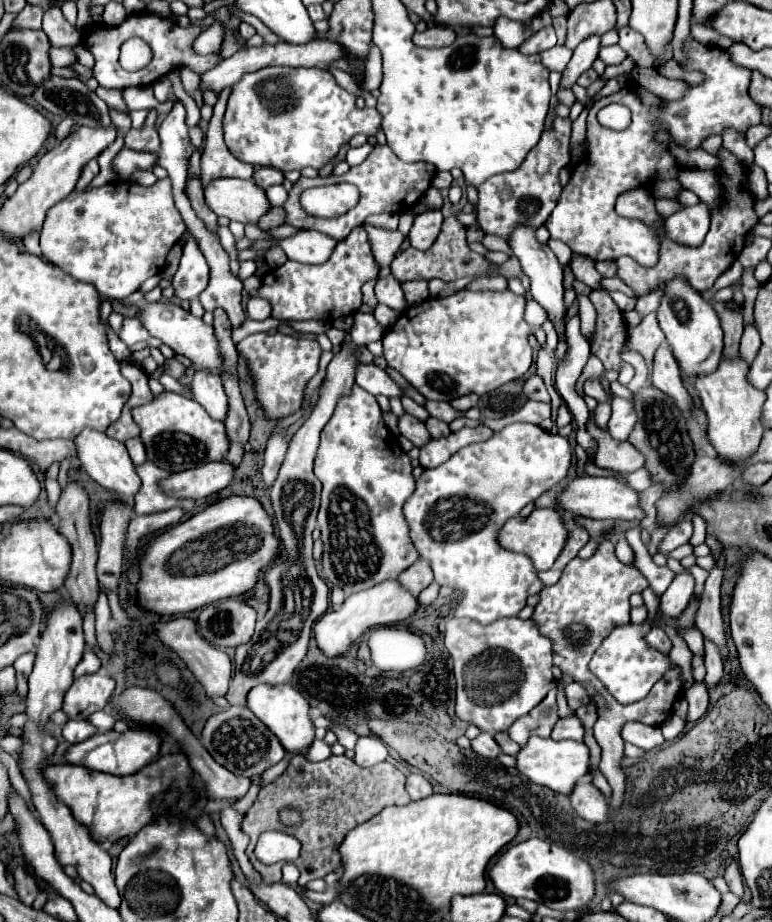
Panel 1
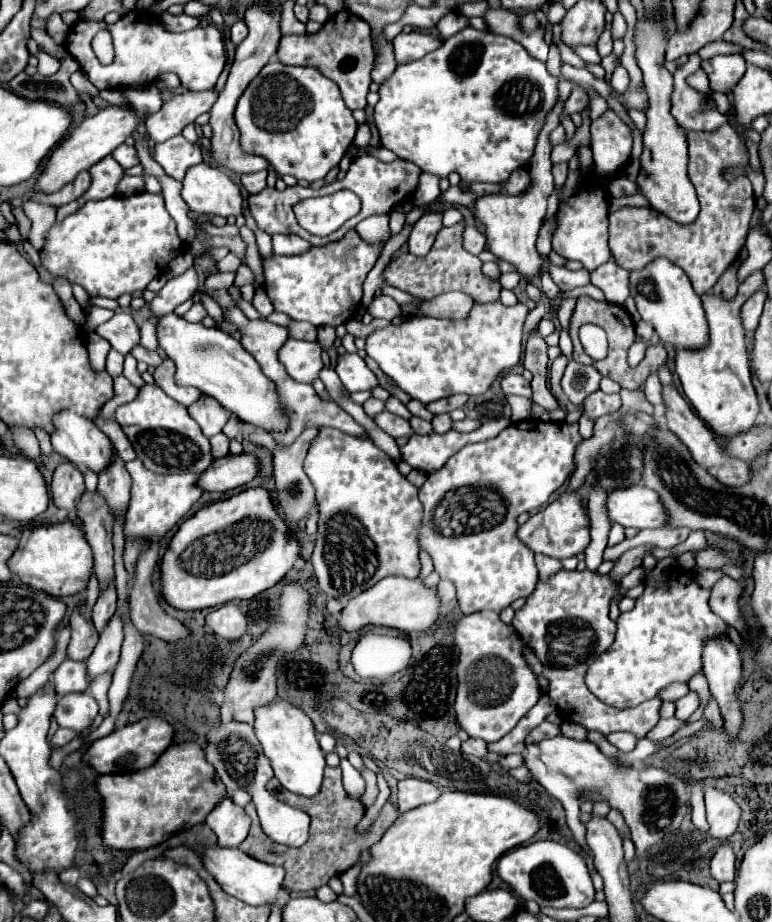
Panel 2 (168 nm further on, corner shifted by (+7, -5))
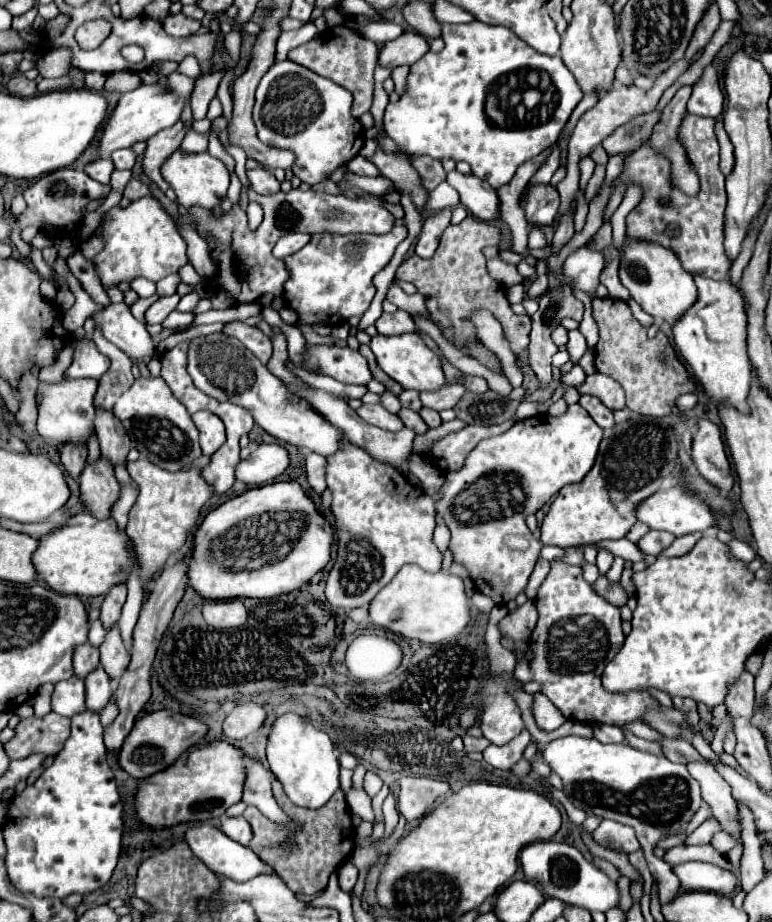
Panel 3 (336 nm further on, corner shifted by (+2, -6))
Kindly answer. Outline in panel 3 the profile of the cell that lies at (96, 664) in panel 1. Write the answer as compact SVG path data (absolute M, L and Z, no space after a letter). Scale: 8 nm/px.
M71 676L69 680L63 680L63 682L55 684L55 692L53 692L53 698L51 698L51 708L59 716L73 718L75 714L85 710L83 698L85 698L83 680L77 678L77 676Z

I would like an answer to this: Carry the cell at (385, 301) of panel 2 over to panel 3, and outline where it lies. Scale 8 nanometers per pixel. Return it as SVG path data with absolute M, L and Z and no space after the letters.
M397 310L395 314L383 314L377 322L375 322L379 334L405 334L405 332L415 332L415 322L411 320L411 316L403 310Z

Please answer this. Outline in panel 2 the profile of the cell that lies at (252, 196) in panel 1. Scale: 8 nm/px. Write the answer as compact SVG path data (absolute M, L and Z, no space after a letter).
M198 163L186 171L182 181L182 199L194 213L226 219L242 215L244 199L240 187L224 171L208 163Z

